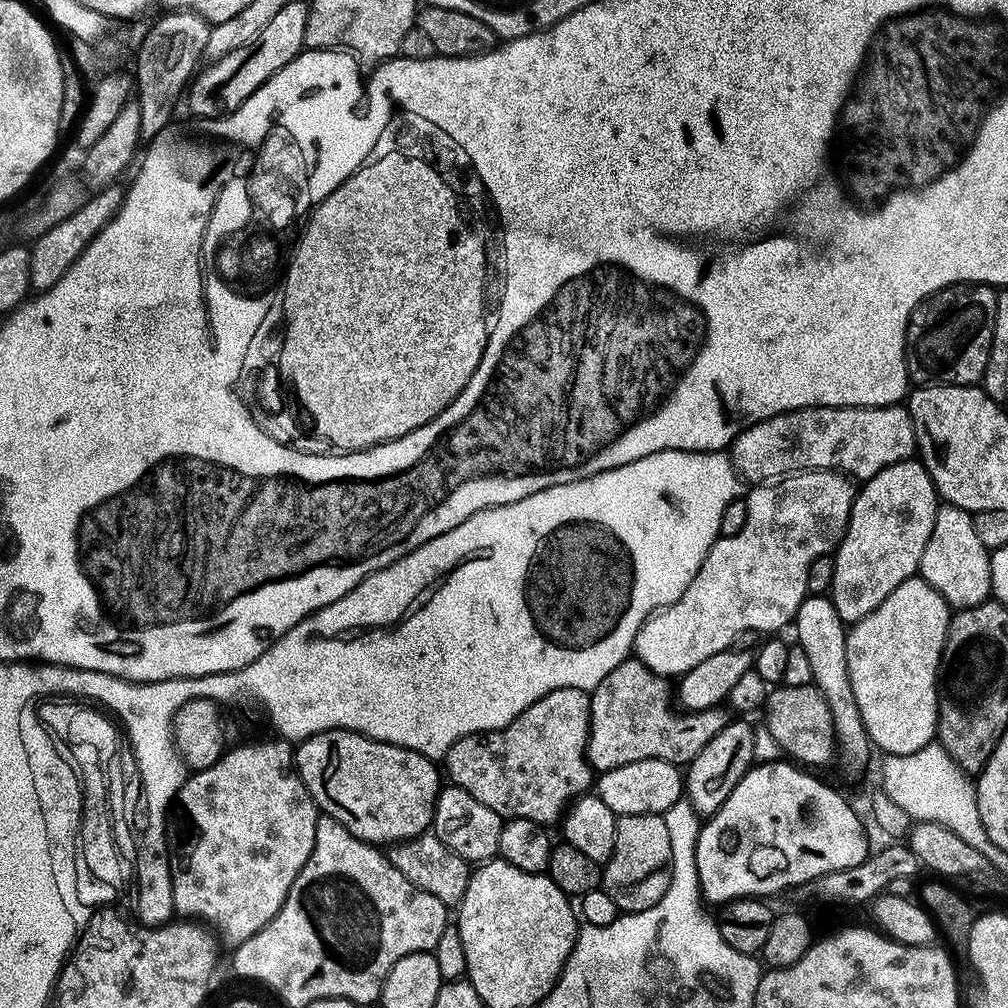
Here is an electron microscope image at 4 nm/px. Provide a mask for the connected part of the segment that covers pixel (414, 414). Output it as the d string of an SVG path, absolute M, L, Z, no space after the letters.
M388 156L361 175L313 207L306 227L287 257L283 273L288 279L288 336L292 336L288 348L284 348L284 372L288 372L292 384L300 388L304 404L312 408L315 423L320 424L320 432L332 436L336 444L348 444L348 448L360 448L360 444L372 444L372 440L384 440L384 436L400 436L400 432L424 424L436 408L444 408L448 400L458 398L474 370L478 370L478 362L482 362L480 348L484 348L484 320L480 320L480 280L484 280L484 264L480 264L476 240L468 236L460 212L456 212L452 192L440 184L440 176L436 176L432 168L424 168L424 164L416 164L416 160L404 160L404 156Z

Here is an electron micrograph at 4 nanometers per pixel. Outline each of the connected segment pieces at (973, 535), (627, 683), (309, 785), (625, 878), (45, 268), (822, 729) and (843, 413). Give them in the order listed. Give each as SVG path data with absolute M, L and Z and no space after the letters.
M947 502L941 503L936 509L934 530L930 530L930 542L926 542L926 550L922 550L919 579L938 590L942 599L956 610L978 606L992 596L990 549L982 546L972 518L971 512Z
M629 658L614 666L600 685L591 689L588 762L597 773L603 774L618 766L630 766L630 762L643 760L665 760L677 766L687 766L702 746L730 723L730 716L720 706L707 708L704 712L677 711L673 685L671 688L668 684L671 683L665 677L647 668L641 660Z
M330 728L327 732L308 736L295 745L294 771L323 815L334 818L346 826L350 834L370 845L399 844L402 840L425 835L432 827L432 815L442 787L442 772L437 761L431 760L429 756L397 744L372 740L361 732L350 732L347 728Z
M655 812L617 816L616 825L618 826L618 838L610 858L602 868L602 887L610 894L610 898L614 898L621 913L650 910L650 906L656 904L657 897L651 896L650 885L640 885L640 883L650 879L655 872L660 872L663 868L665 871L671 865L670 830L666 830L663 815Z
M119 183L110 184L107 188L89 195L84 205L74 214L70 214L66 222L58 222L58 226L33 239L33 244L30 244L30 282L37 293L45 292L47 288L54 286L58 278L62 278L62 274L70 270L82 250L86 250L88 243L112 221L113 214L124 202L125 189L120 187Z
M815 683L806 686L776 686L767 693L763 723L784 754L804 766L828 764L838 752L828 699Z
M904 406L799 408L752 424L730 445L736 471L745 481L756 480L752 482L772 482L813 468L839 470L863 482L894 462L909 459L916 451L916 431Z

